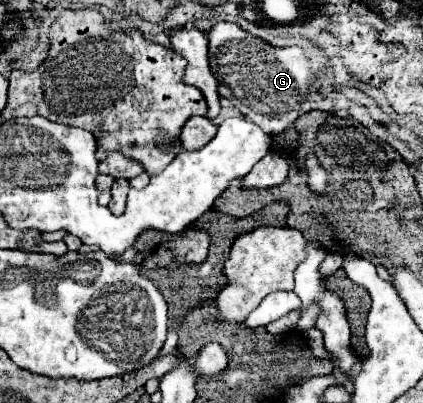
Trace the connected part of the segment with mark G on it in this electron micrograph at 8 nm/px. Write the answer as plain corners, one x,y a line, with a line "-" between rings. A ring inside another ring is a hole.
219,20
213,24
213,28
207,32
209,40
209,68
213,70
213,76
217,76
217,90
221,96
233,102
233,106
251,122
261,126
265,132
285,132
289,126
295,124
295,120
301,114
301,102
307,98
309,84
311,84
311,58
305,54
301,46
287,46
277,48
269,42
251,36
247,30
243,30
235,22

